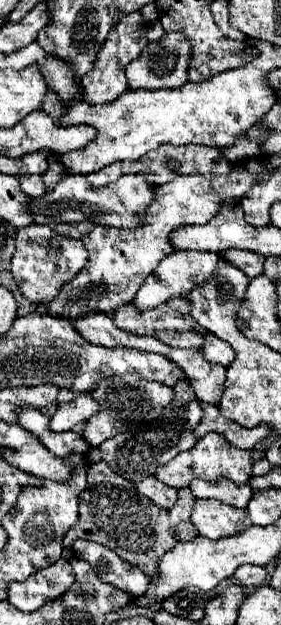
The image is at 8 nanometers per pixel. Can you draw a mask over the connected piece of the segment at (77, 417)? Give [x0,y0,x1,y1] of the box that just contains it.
[49,393,99,431]

